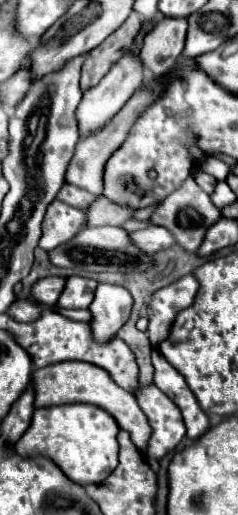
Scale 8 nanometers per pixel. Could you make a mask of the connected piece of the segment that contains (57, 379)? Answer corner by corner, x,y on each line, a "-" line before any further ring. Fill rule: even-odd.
65,361
57,365
49,365
45,369
37,369
33,373
35,383
35,407
51,407
51,405
67,405
67,403
93,403
105,407
109,411
121,429
131,433
133,443
139,447
139,451
145,451
151,427
147,423
147,417
139,409
137,401
129,391
119,387
109,373
105,373
101,367
83,363
83,361

